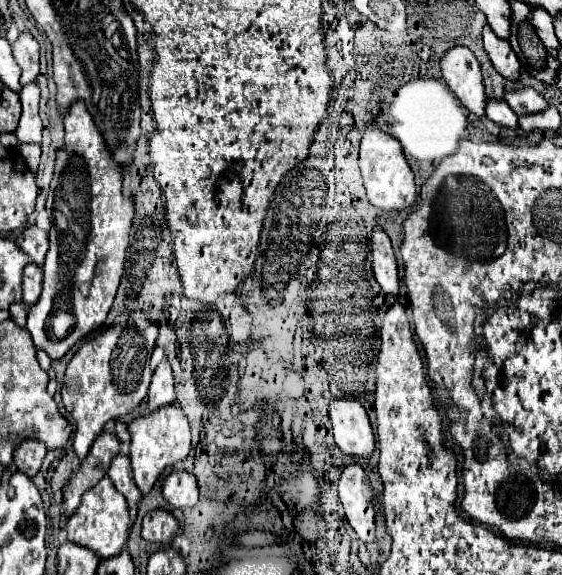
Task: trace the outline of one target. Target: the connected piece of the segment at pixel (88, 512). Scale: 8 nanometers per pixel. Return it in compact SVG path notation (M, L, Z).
M103 477L95 487L91 487L81 497L81 505L65 521L65 531L69 541L75 541L83 547L91 547L101 559L113 557L125 549L129 539L129 529L131 529L131 515L127 501L123 499L123 495L119 495L119 491L115 491L115 485L107 477Z

